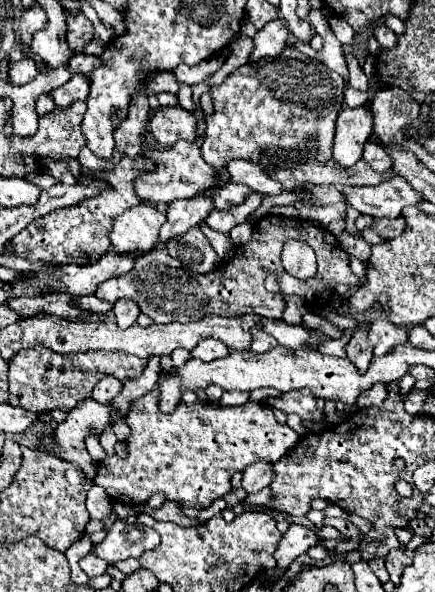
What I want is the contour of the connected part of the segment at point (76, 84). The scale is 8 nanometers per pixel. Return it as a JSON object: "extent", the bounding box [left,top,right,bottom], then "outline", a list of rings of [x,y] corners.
{"extent":[49,73,89,107],"outline":[[[75,73],[63,87],[51,91],[49,95],[57,103],[57,107],[67,107],[75,101],[85,101],[89,93],[89,77]]]}

